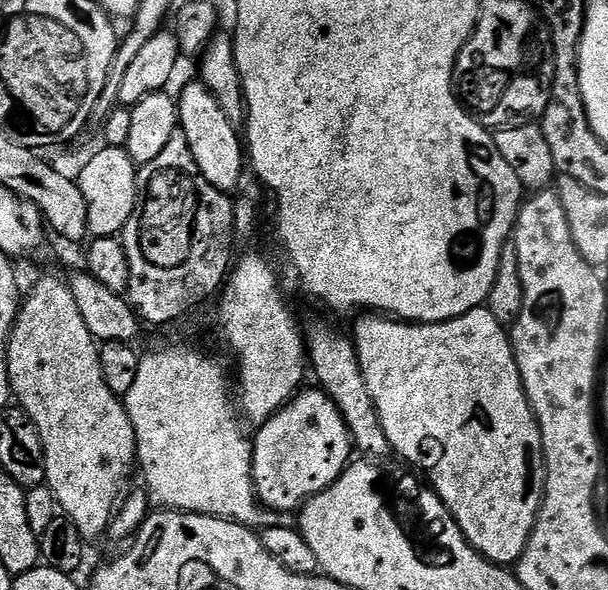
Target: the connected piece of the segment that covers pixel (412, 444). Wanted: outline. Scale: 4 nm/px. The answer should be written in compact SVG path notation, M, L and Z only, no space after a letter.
M486 308L471 310L445 322L406 322L391 316L381 316L376 312L364 312L360 316L356 327L350 330L350 337L356 343L356 359L366 380L366 392L370 392L370 400L374 400L374 408L378 408L378 420L386 432L389 447L393 451L397 450L410 465L417 466L412 468L417 471L425 470L428 473L427 481L431 489L435 490L436 495L444 501L446 509L452 513L452 518L464 534L464 539L483 558L498 566L511 567L520 559L530 540L540 511L540 502L544 499L544 449L540 425L528 403L522 376L518 372L516 353L512 351L512 340L505 323L494 320L494 316Z

